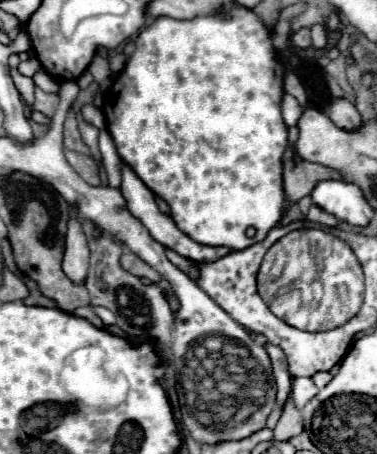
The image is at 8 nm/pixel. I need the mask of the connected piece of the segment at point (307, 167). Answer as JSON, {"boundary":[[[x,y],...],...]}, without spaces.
{"boundary":[[[285,162],[283,166],[283,188],[289,202],[299,202],[303,196],[311,194],[315,184],[321,180],[341,180],[341,176],[325,166],[313,162]]]}

